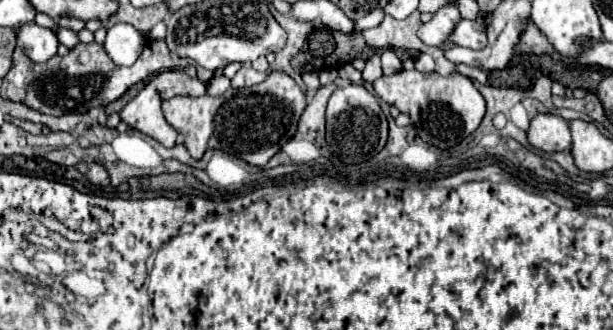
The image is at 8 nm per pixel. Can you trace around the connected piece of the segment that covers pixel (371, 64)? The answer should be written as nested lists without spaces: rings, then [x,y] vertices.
[[[375,53],[371,59],[367,59],[365,63],[365,69],[363,69],[363,79],[365,81],[375,81],[379,79],[383,73],[381,73],[381,61],[379,61],[379,55]]]

